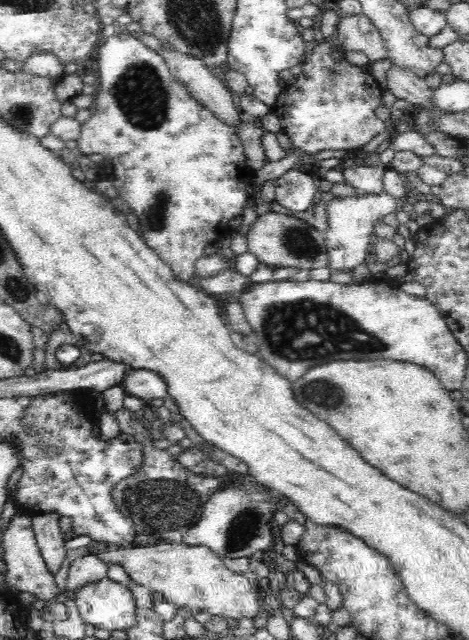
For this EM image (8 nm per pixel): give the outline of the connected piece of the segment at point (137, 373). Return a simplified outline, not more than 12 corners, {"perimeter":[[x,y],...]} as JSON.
{"perimeter":[[131,369],[121,386],[144,403],[170,398],[165,377]]}

